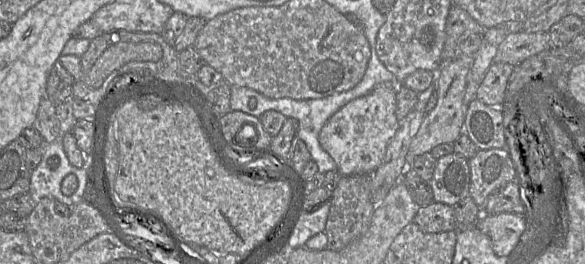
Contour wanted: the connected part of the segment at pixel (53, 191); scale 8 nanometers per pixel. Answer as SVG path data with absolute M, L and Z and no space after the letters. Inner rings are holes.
M62 136L51 143L44 143L43 140L42 159L38 166L33 171L31 171L28 193L31 195L33 201L38 203L42 198L49 197L54 198L55 201L59 201L68 206L74 206L83 201L86 183L87 170L84 168L76 168L71 165L63 148ZM71 173L76 175L78 180L78 187L72 195L66 196L61 191L61 183L63 179Z

